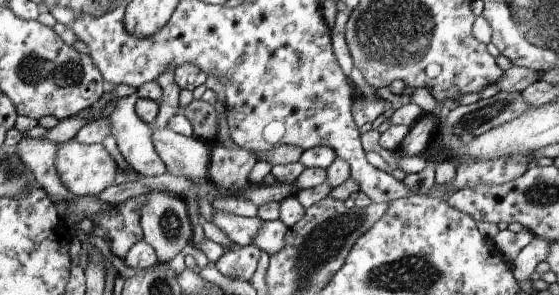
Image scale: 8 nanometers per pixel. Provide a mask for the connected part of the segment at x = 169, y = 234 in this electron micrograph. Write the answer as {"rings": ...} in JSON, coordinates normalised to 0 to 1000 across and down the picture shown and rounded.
{"rings":[[[270,647],[259,664],[259,695],[252,708],[252,769],[258,773],[258,814],[281,858],[283,892],[311,878],[343,814],[345,773],[333,678],[295,647]]]}

